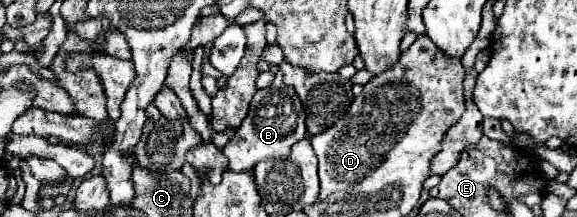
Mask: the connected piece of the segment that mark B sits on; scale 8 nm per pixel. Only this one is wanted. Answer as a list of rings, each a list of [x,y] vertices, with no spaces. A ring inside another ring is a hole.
[[[277,71],[273,85],[259,89],[253,95],[247,117],[237,129],[235,137],[223,147],[223,155],[229,159],[229,171],[251,171],[259,161],[269,157],[287,157],[291,145],[305,137],[305,111],[293,87],[283,83],[283,73]]]

